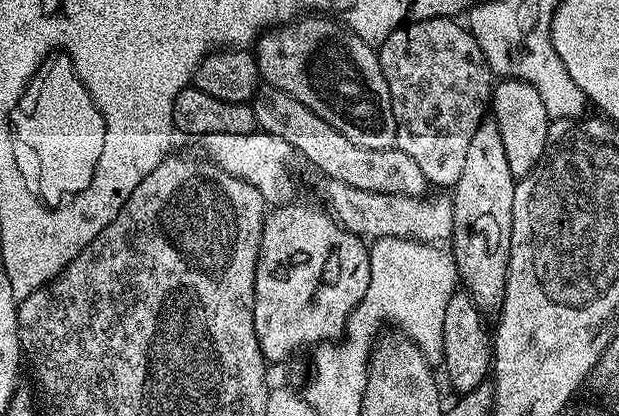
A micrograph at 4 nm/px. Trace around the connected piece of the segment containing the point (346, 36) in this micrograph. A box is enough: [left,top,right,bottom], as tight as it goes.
[256,17,396,149]

